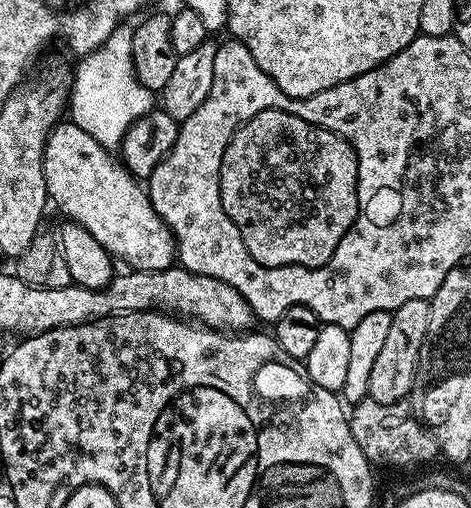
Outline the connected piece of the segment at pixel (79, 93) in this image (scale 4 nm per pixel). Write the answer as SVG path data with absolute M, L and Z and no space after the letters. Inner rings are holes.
M130 22L119 24L103 44L93 53L78 60L71 81L71 98L69 100L69 119L76 123L93 141L102 147L115 149L120 146L133 121L137 121L147 111L152 110L153 93L137 81L133 69L133 33L135 27ZM71 111L71 115L70 115Z

